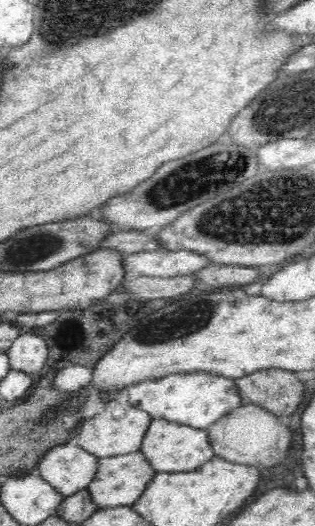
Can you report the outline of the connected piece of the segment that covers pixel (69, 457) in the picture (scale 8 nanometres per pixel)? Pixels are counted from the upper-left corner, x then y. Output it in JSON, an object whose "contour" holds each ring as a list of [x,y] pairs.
{"contour":[[[77,443],[58,444],[49,448],[36,465],[42,479],[64,496],[87,488],[94,481],[99,457]]]}

